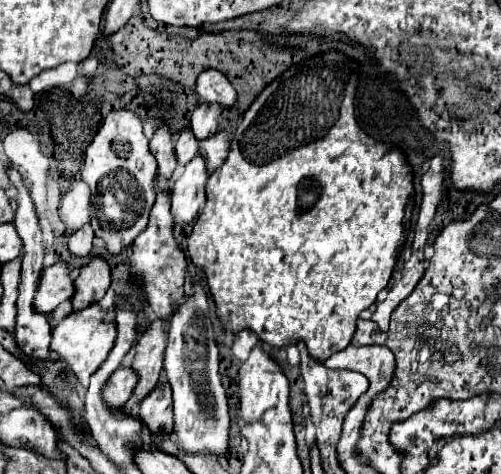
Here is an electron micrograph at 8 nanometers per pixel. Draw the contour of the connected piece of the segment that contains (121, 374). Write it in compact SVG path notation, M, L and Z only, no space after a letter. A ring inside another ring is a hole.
M121 366L111 374L111 378L103 390L103 398L107 400L109 406L121 408L131 398L131 390L135 388L135 382L137 382L135 370L131 370L131 366L127 366L127 368Z

